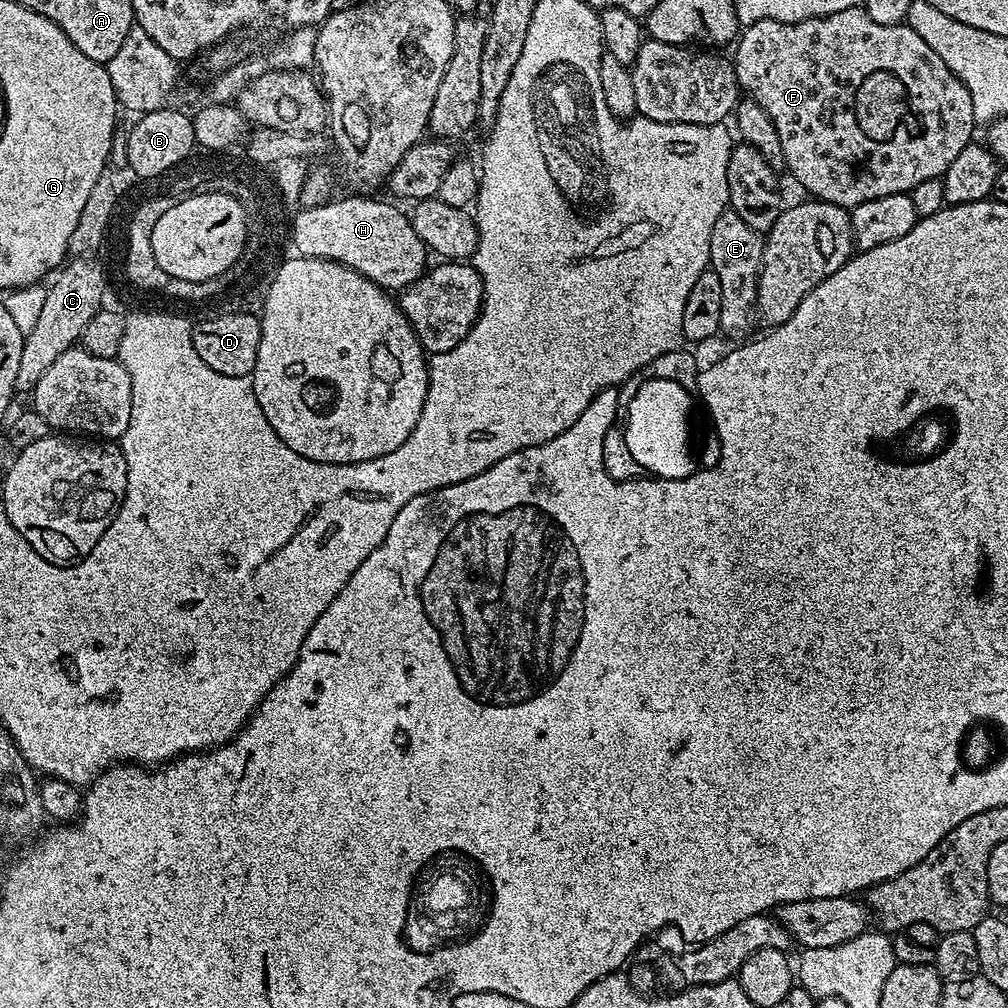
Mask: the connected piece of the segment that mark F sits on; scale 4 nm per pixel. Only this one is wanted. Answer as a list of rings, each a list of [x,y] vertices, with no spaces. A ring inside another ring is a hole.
[[[863,7],[842,10],[838,14],[819,16],[809,20],[799,20],[793,24],[778,22],[777,20],[759,20],[747,25],[739,33],[738,43],[735,45],[736,58],[734,65],[736,81],[740,84],[740,91],[747,99],[753,100],[766,114],[770,114],[770,122],[774,122],[774,130],[778,130],[778,139],[782,141],[784,168],[802,187],[809,197],[825,200],[834,206],[842,206],[849,210],[857,208],[862,202],[870,202],[874,198],[886,198],[894,194],[908,194],[918,182],[930,182],[943,177],[944,171],[958,158],[968,144],[973,143],[972,131],[978,128],[974,118],[974,102],[970,98],[970,90],[948,69],[946,62],[930,50],[919,31],[907,28],[907,23],[883,24],[864,11]]]

